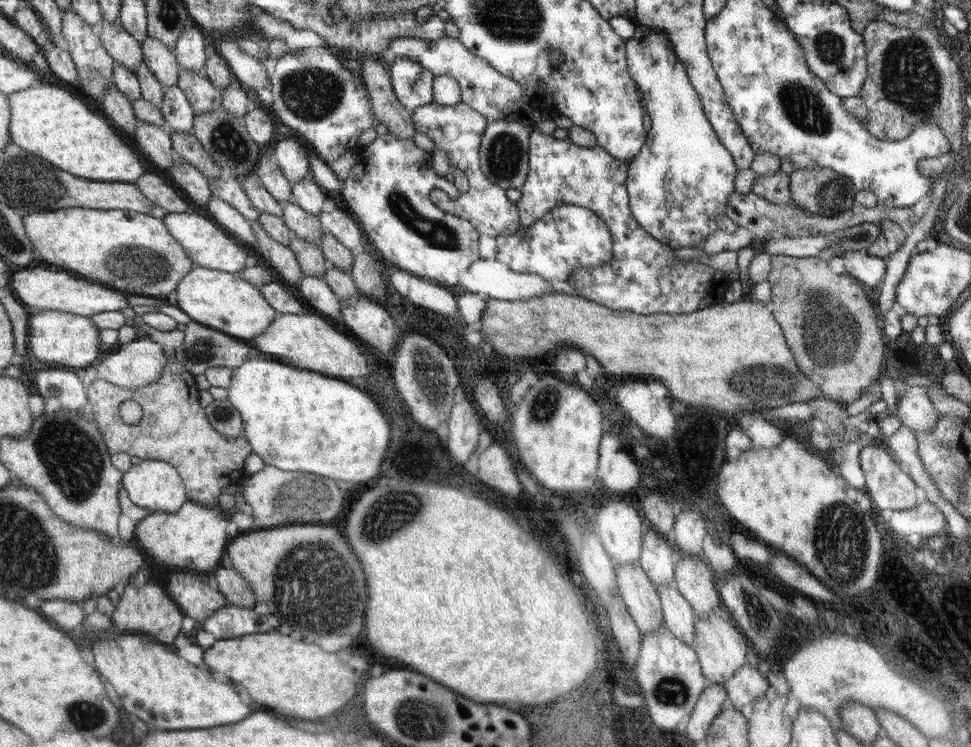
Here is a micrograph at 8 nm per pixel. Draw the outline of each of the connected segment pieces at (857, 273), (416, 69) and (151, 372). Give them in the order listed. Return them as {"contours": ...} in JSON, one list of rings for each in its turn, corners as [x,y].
{"contours":[[[[866,251],[846,252],[840,257],[844,260],[845,273],[853,275],[858,282],[875,289],[883,280],[886,272],[884,259],[870,256]]],[[[389,59],[388,70],[396,99],[407,111],[415,111],[433,102],[433,72],[413,59]]],[[[148,335],[120,344],[116,352],[97,365],[97,378],[128,390],[156,382],[170,360],[164,355],[162,345]]]]}

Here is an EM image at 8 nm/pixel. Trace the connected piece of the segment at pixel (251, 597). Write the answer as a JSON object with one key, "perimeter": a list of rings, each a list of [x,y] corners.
{"perimeter":[[[222,566],[214,572],[214,578],[218,584],[218,591],[225,596],[228,605],[254,608],[255,594],[252,592],[249,580],[239,572]]]}

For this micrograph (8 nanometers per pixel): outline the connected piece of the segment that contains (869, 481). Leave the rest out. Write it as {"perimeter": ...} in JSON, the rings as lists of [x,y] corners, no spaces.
{"perimeter":[[[866,441],[866,446],[860,451],[859,463],[865,474],[864,492],[870,495],[871,502],[878,508],[884,508],[886,514],[894,510],[910,510],[919,505],[916,497],[917,484],[887,448],[877,447]]]}

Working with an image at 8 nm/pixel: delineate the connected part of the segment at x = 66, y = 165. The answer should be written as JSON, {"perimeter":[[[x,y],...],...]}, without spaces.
{"perimeter":[[[34,86],[10,95],[12,105],[12,140],[24,150],[54,162],[60,170],[69,171],[96,182],[133,183],[144,174],[144,168],[122,136],[84,104],[58,86]]]}

